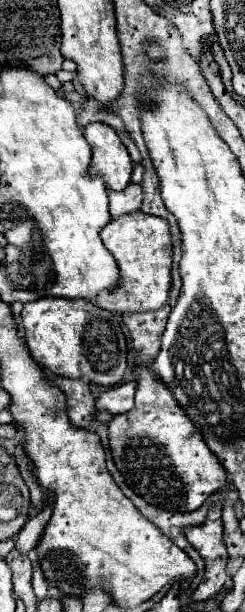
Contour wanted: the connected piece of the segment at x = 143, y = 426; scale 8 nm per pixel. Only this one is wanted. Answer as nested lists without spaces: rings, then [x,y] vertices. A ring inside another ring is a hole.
[[[149,367],[139,369],[137,379],[137,393],[135,393],[135,407],[123,415],[115,415],[109,423],[109,443],[111,453],[115,459],[117,469],[121,471],[127,485],[145,501],[151,501],[151,505],[165,507],[167,509],[179,509],[181,513],[197,511],[213,493],[217,493],[221,487],[227,487],[227,473],[223,465],[219,465],[219,459],[207,449],[203,437],[199,437],[199,431],[191,421],[187,421],[187,415],[175,405],[175,399],[171,393],[167,393],[167,387],[151,373]]]

